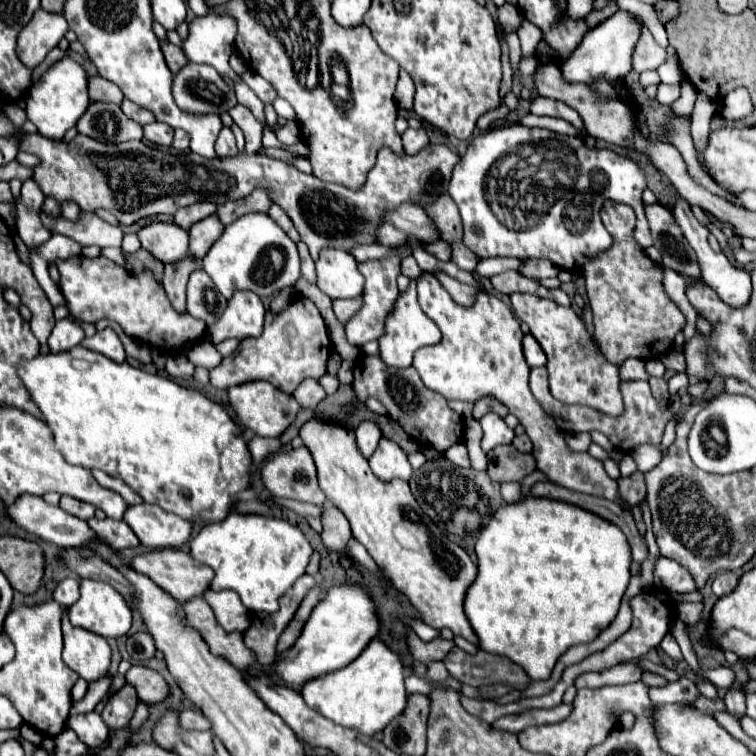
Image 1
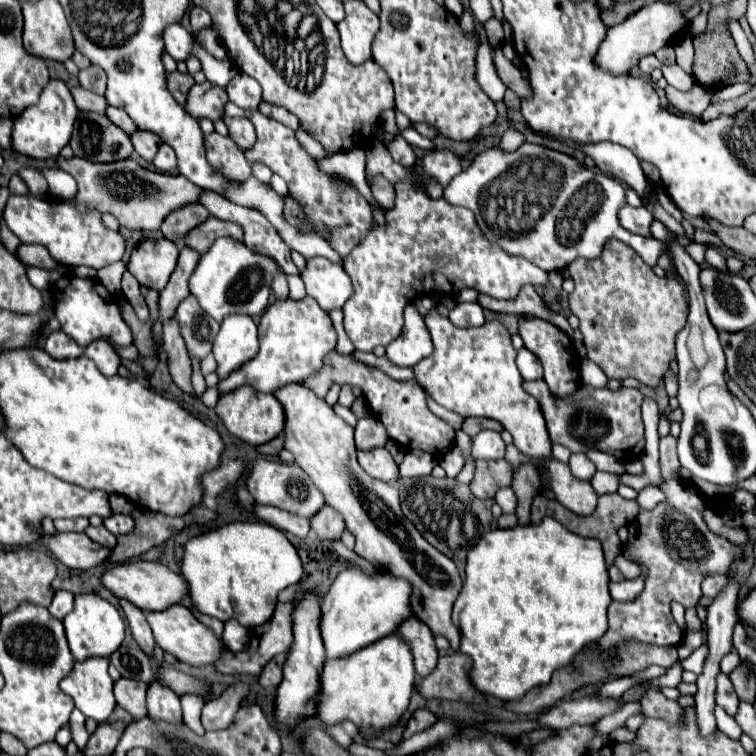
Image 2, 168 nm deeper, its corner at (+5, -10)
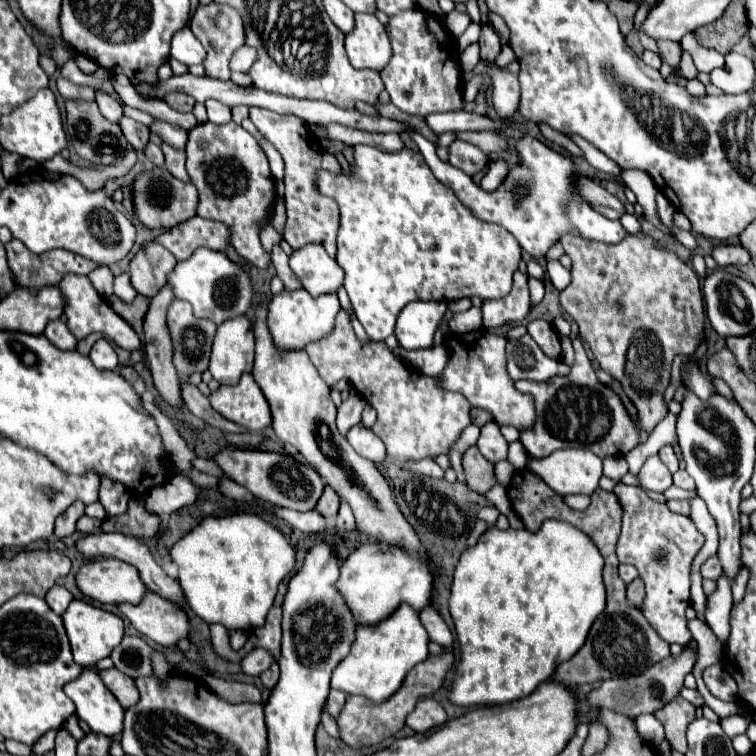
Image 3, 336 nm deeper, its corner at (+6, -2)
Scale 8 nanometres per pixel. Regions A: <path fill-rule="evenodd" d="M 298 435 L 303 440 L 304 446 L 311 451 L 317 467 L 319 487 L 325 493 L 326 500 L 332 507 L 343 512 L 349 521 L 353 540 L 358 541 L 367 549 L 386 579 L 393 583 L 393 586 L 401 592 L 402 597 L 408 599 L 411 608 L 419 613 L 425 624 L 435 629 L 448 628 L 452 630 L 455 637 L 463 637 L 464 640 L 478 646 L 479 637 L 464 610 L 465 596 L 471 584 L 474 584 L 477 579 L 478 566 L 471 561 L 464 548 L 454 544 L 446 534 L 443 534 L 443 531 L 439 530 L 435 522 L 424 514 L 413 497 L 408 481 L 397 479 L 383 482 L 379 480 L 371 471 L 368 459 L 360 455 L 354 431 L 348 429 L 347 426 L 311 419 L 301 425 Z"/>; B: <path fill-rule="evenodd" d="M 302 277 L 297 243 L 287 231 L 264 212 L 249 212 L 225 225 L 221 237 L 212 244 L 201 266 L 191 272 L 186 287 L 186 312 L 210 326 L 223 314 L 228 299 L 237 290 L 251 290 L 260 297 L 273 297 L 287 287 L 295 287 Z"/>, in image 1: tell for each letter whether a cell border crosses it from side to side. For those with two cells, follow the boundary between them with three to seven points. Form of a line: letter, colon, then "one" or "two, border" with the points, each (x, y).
A: one
B: two, border (201, 266), (211, 278), (215, 288), (227, 299)

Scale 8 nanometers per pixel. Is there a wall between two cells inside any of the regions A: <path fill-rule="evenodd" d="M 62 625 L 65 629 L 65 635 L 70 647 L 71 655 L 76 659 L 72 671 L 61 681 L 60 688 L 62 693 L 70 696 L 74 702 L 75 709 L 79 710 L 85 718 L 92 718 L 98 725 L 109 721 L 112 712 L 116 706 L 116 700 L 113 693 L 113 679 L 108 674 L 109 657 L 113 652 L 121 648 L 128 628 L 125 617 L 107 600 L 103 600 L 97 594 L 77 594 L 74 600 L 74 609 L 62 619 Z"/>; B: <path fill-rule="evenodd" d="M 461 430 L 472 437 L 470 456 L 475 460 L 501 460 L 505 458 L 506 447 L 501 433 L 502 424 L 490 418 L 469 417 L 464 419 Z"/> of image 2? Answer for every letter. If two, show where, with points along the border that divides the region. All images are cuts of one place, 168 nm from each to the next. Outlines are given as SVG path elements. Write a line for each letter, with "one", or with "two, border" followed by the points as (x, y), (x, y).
A: two, border (108, 659), (88, 658), (83, 662), (76, 662)
B: two, border (500, 433), (494, 429), (482, 429), (472, 437)

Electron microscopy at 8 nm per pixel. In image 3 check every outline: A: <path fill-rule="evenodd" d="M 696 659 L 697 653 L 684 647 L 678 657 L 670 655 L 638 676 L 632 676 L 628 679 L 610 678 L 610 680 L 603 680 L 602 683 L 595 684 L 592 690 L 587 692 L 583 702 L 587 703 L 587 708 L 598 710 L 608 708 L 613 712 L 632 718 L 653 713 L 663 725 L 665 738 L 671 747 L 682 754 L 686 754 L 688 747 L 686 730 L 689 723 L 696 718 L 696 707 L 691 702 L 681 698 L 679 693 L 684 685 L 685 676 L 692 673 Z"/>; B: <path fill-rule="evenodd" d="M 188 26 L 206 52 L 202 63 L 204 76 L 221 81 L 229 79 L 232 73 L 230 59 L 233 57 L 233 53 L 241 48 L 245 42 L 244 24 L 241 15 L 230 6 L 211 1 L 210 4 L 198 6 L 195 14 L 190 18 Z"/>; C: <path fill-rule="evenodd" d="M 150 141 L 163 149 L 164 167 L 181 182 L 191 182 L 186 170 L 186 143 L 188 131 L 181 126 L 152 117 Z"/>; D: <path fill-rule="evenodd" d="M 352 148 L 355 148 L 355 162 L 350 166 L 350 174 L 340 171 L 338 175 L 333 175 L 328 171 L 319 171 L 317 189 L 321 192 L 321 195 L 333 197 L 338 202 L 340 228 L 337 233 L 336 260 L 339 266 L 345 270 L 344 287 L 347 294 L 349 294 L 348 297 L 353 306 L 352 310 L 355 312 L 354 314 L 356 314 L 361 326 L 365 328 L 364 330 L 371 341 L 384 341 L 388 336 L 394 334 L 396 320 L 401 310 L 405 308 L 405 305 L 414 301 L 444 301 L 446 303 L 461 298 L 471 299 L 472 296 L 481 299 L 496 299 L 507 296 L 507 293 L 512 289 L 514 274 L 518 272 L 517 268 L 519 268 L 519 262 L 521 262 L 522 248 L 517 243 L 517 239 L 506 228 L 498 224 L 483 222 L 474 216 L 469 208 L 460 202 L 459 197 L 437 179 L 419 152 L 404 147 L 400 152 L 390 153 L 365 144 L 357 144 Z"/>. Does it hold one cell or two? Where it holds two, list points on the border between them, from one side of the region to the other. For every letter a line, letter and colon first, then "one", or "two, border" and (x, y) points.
A: two, border (678, 695), (664, 704), (651, 712)
B: one
C: two, border (151, 133), (155, 133), (176, 149), (185, 151)
D: one

